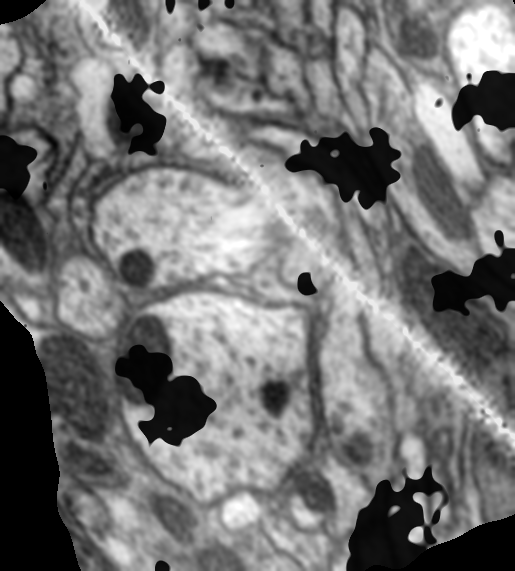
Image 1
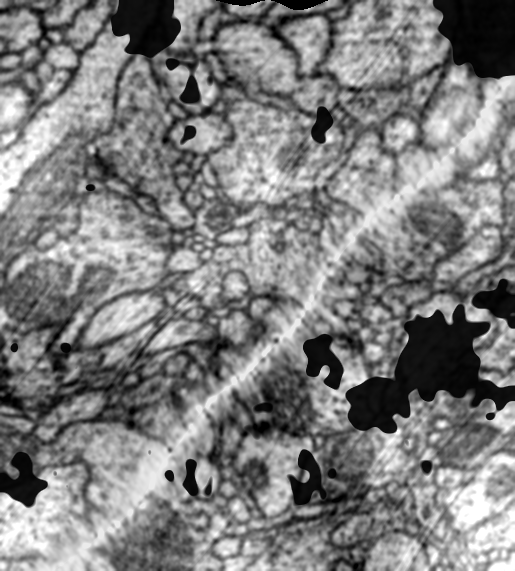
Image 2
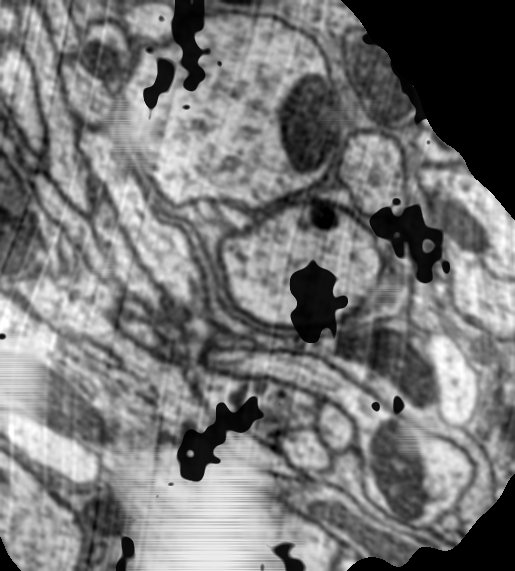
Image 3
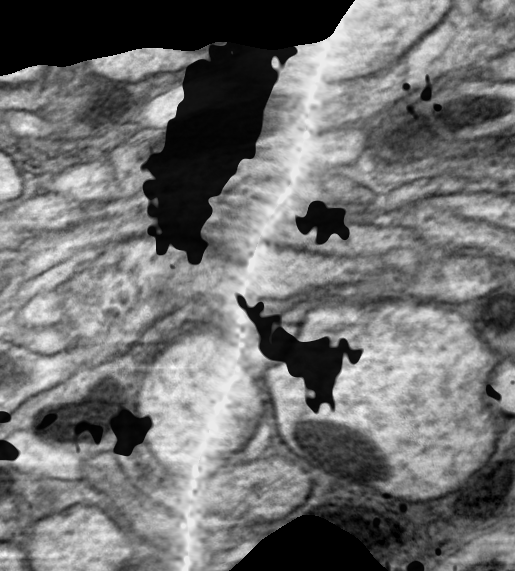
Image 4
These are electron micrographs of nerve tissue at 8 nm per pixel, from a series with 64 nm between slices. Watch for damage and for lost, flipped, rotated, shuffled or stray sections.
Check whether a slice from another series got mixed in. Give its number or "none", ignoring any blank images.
2

